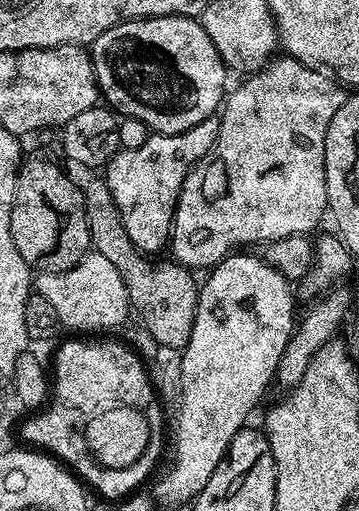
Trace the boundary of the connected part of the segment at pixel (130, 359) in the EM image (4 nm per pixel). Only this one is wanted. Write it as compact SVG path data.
M72 337L76 339L68 339L56 351L56 376L53 374L50 379L50 402L54 404L54 409L64 407L66 411L66 419L68 419L68 407L74 407L74 415L78 415L76 407L82 407L82 417L86 415L88 423L96 415L94 414L94 401L102 401L102 399L116 399L116 407L118 407L118 399L121 399L125 405L145 405L154 399L154 384L149 378L149 368L146 366L145 360L123 342L108 339L105 343L87 343L87 338Z

